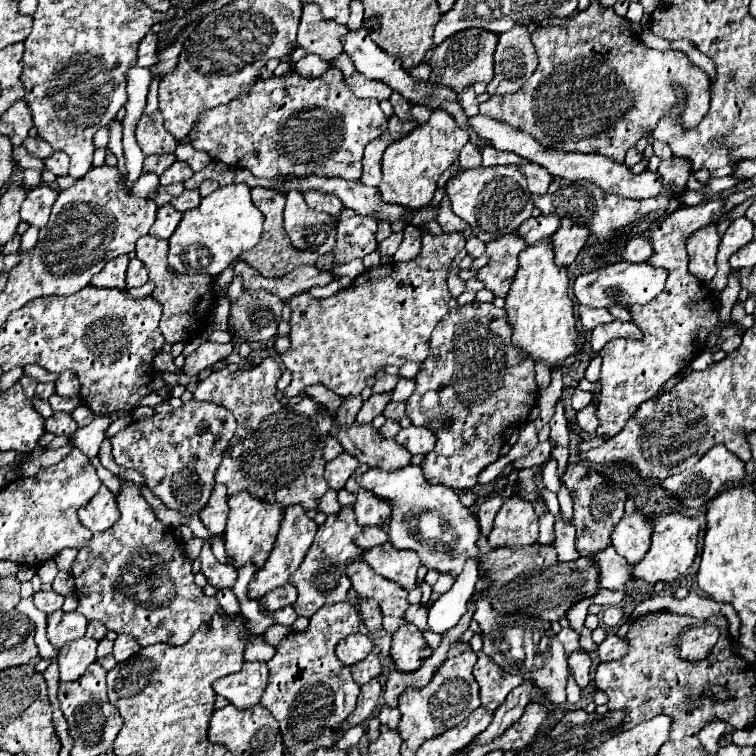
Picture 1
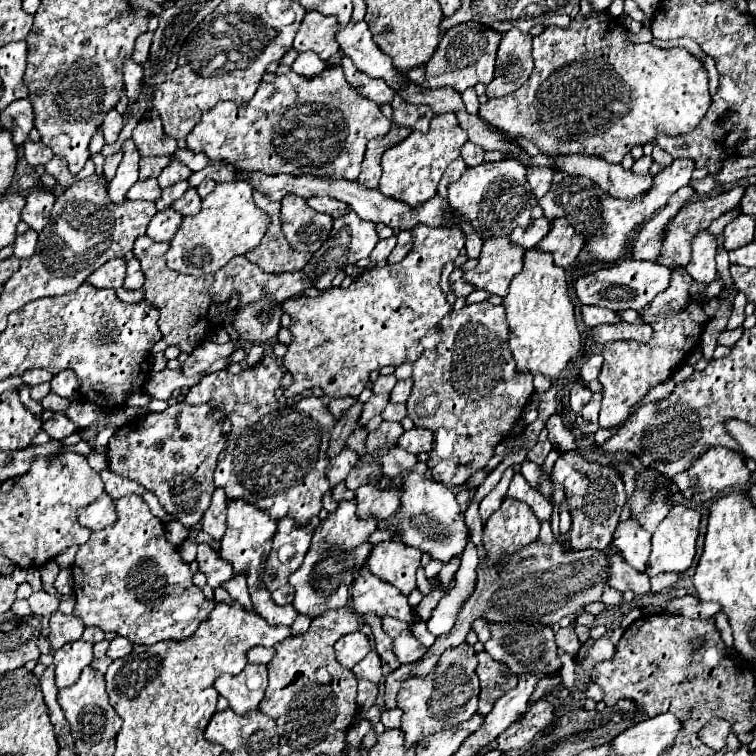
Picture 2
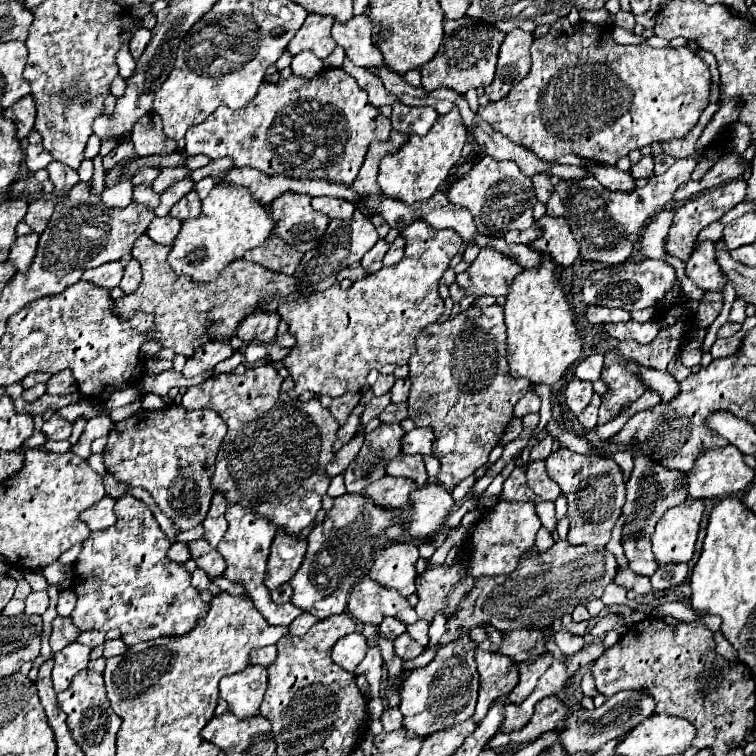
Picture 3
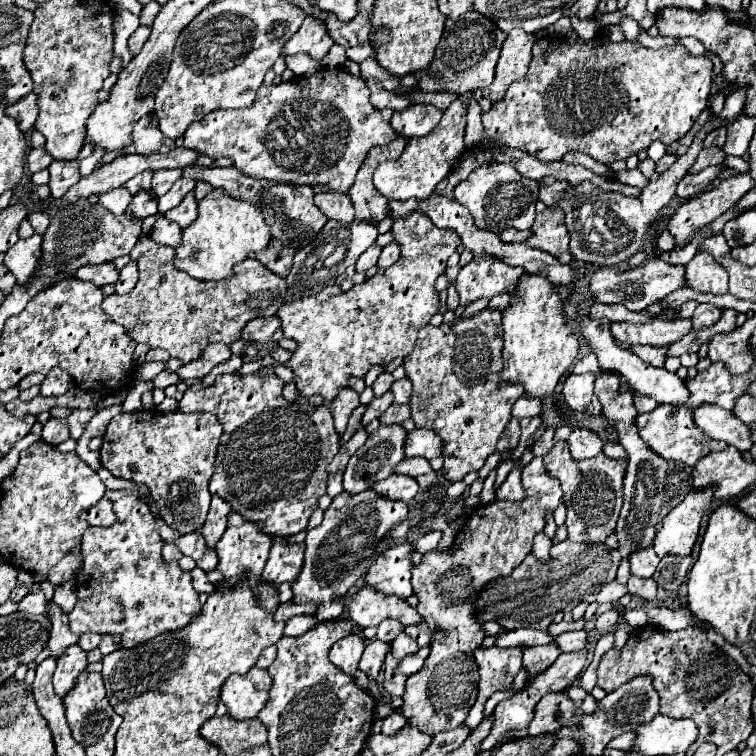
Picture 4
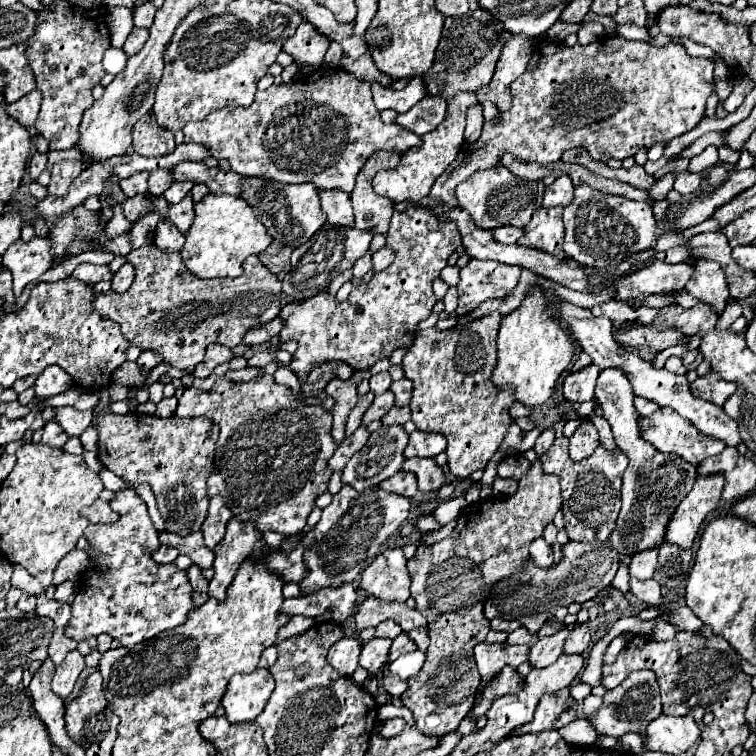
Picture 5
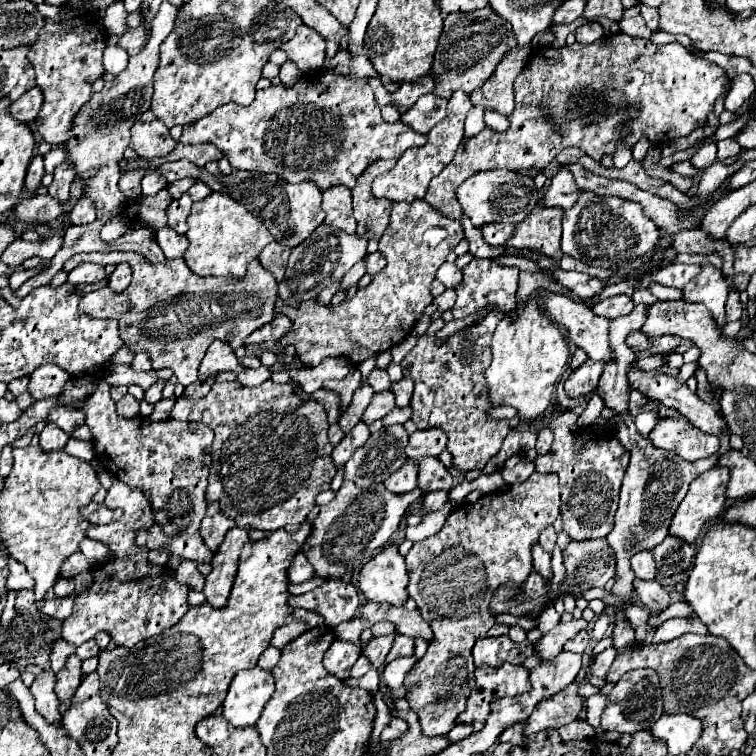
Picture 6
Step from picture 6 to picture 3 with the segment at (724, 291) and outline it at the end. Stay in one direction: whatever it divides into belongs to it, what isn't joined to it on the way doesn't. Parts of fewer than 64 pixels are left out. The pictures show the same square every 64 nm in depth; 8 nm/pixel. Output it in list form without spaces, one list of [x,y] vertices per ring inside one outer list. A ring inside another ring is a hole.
[[[698,242],[692,258],[686,262],[686,276],[708,292],[722,292],[724,274],[716,262],[714,252],[714,242]]]

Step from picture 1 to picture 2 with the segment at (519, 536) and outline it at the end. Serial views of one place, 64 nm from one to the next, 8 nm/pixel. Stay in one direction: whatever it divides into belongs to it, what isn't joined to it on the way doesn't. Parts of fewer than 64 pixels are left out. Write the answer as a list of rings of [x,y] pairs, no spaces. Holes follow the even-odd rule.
[[[506,498],[502,506],[484,524],[484,548],[490,566],[498,564],[516,550],[532,544],[538,538],[540,522],[532,508],[520,500]]]

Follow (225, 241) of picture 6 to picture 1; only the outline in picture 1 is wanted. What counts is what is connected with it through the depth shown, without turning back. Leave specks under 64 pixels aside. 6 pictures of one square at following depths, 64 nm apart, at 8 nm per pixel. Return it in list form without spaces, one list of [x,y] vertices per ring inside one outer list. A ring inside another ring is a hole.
[[[246,184],[222,186],[210,196],[202,198],[202,204],[186,212],[170,236],[168,264],[174,266],[180,274],[206,272],[216,276],[224,272],[244,250],[250,250],[258,244],[262,234],[262,212],[252,204],[250,188]]]

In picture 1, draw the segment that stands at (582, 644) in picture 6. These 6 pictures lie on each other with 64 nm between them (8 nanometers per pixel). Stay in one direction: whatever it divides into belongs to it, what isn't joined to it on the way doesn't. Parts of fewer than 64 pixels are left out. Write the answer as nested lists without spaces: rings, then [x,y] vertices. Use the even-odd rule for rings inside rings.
[[[562,628],[558,632],[558,640],[564,644],[568,654],[572,654],[578,648],[578,634],[574,630],[570,630],[570,628]]]

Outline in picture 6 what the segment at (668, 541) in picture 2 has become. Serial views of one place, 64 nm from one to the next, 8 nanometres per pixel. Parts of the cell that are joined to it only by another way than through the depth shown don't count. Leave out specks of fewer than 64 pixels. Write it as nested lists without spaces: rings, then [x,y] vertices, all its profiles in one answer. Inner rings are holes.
[[[722,466],[710,468],[708,472],[700,474],[690,484],[686,498],[680,502],[668,534],[678,536],[686,544],[692,544],[702,526],[722,514],[726,502],[726,486],[728,470]]]

